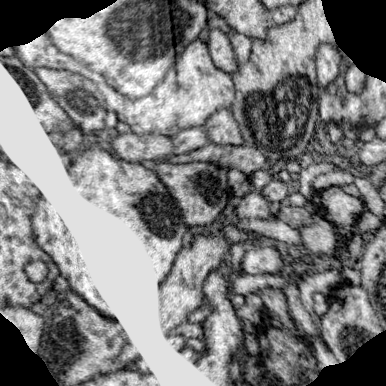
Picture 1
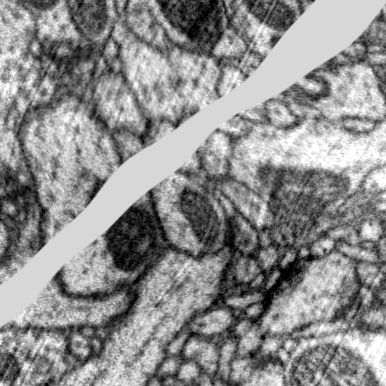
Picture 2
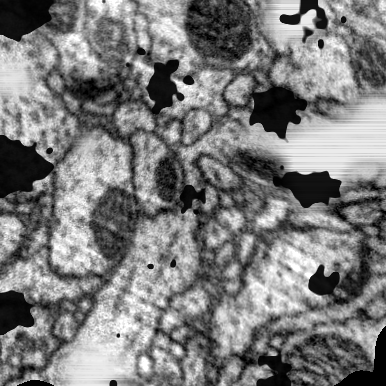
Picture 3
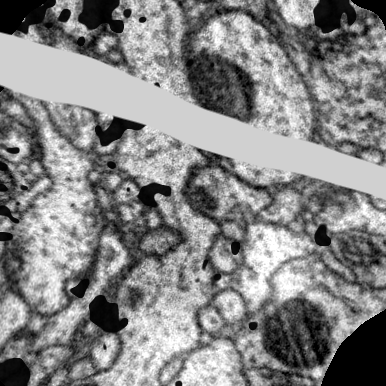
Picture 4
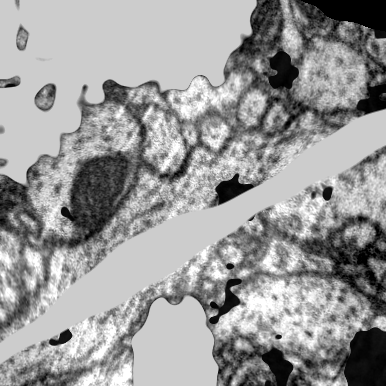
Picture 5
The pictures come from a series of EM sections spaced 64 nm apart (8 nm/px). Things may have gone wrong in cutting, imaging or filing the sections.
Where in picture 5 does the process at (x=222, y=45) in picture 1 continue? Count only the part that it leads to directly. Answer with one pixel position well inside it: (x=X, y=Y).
(x=251, y=111)

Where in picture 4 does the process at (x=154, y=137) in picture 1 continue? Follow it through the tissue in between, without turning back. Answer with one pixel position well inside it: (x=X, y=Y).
(x=285, y=206)

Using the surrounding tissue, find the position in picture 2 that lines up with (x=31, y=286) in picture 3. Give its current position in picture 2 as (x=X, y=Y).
(x=39, y=308)

